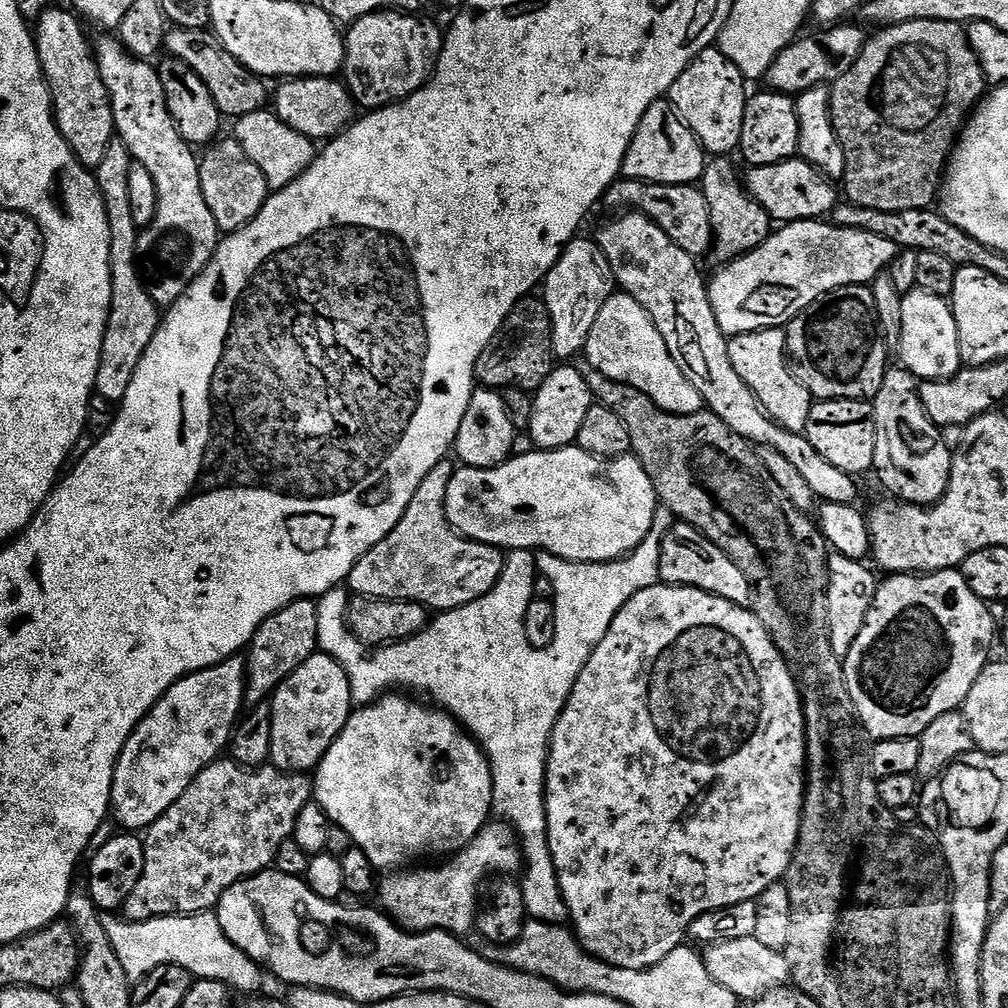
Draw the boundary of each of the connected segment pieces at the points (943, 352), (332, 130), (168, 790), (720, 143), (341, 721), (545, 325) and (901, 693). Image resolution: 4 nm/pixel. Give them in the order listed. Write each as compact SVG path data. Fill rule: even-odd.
M919 290L905 292L903 297L899 363L907 368L917 381L951 380L962 367L958 326L954 322L951 303L945 297Z
M301 76L285 79L281 84L284 85L274 92L274 111L279 120L290 126L290 130L298 130L298 134L306 134L306 138L310 138L313 142L327 142L339 136L352 123L354 97L339 79L326 76Z
M237 654L231 656L228 660L223 660L221 664L215 664L213 668L203 668L201 672L195 672L189 676L184 676L174 686L170 686L170 690L164 695L146 715L141 718L140 725L134 729L131 738L126 742L126 746L122 750L122 754L116 759L116 769L114 770L114 782L112 783L112 807L110 809L111 819L117 820L124 830L147 830L149 826L162 814L166 814L166 810L170 810L170 806L174 806L174 802L178 802L178 798L182 798L182 794L186 790L186 786L190 786L190 782L194 782L196 775L203 770L206 765L212 763L221 755L220 752L229 747L232 739L232 733L241 719L242 711L240 707L246 704L246 660L243 655Z
M713 46L702 50L690 62L690 66L686 66L666 99L688 123L705 153L713 157L728 156L739 149L742 138L742 118L746 114L750 95L749 89L744 87L746 81L738 66L734 66L734 62L730 62L730 58L726 58L726 54L722 54L719 47Z
M317 651L290 678L280 683L271 697L272 705L272 759L275 767L284 772L311 773L319 768L323 758L338 734L346 726L354 711L350 682L346 670L334 658Z
M525 298L517 302L506 322L502 322L498 334L494 334L486 350L482 350L476 363L476 378L483 387L493 390L517 388L534 394L552 373L552 319L543 299L532 299Z
M955 568L927 574L892 574L879 581L876 597L866 614L866 622L858 638L854 638L850 650L843 657L846 686L850 690L850 698L856 707L856 716L865 733L873 741L906 738L907 736L919 738L926 730L926 726L934 722L934 718L942 718L942 714L957 711L963 705L964 699L970 694L970 686L978 682L978 674L982 674L982 670L989 664L991 656L988 655L991 654L992 643L996 640L996 620L988 608L991 607L985 601L980 600L978 594L970 590L970 586L966 586L964 575Z

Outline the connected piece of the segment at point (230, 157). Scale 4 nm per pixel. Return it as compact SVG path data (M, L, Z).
M235 138L221 139L207 149L205 156L199 157L200 181L202 182L202 198L206 198L206 206L210 206L210 214L214 214L214 222L221 233L231 234L244 228L262 210L268 201L270 189L268 180L246 158L246 150Z

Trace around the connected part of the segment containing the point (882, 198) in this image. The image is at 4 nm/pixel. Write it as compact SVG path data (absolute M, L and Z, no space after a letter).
M915 20L905 24L893 24L885 27L876 37L869 39L864 45L862 54L842 78L838 78L831 85L830 114L834 122L834 130L842 142L842 150L846 154L846 170L842 181L844 192L851 203L866 206L870 210L886 210L887 212L901 212L902 210L922 210L932 208L937 203L942 177L946 171L952 145L958 139L958 133L964 127L970 113L980 103L986 92L984 71L974 54L968 41L968 34L964 24L956 24L953 20Z

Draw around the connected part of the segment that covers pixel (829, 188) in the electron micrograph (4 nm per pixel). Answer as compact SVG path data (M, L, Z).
M793 158L770 166L749 167L746 187L748 195L758 201L762 210L776 222L819 220L827 217L838 203L838 188L805 160Z

